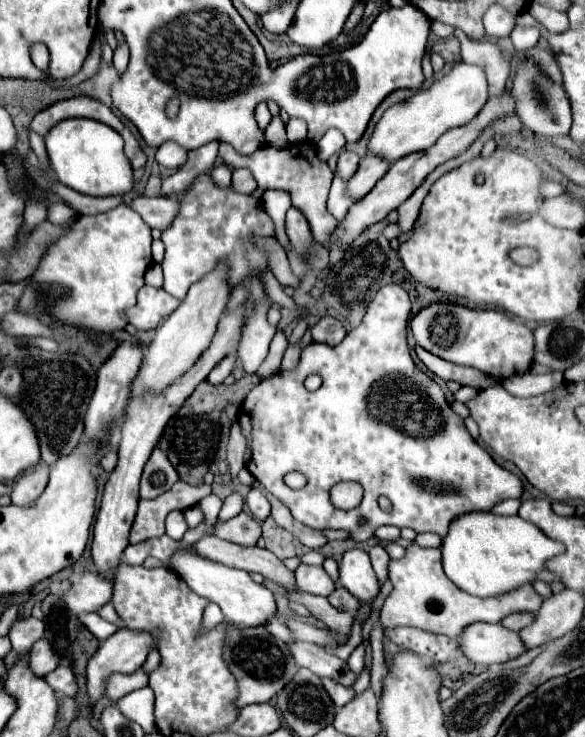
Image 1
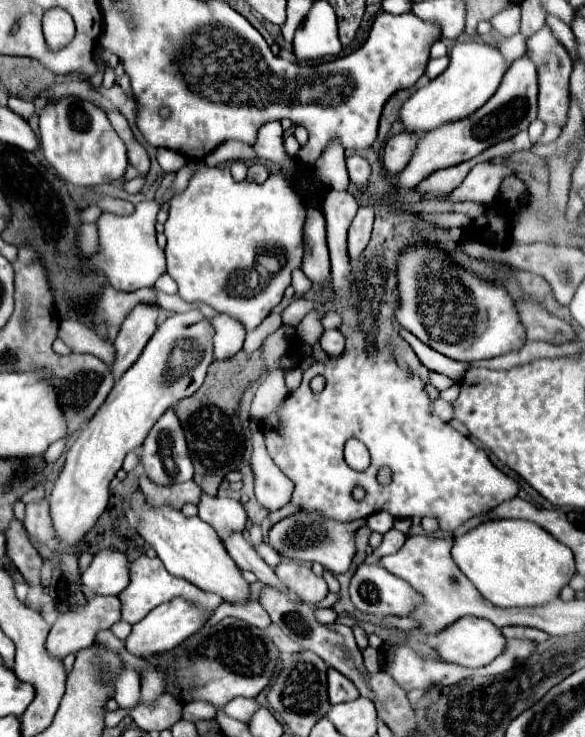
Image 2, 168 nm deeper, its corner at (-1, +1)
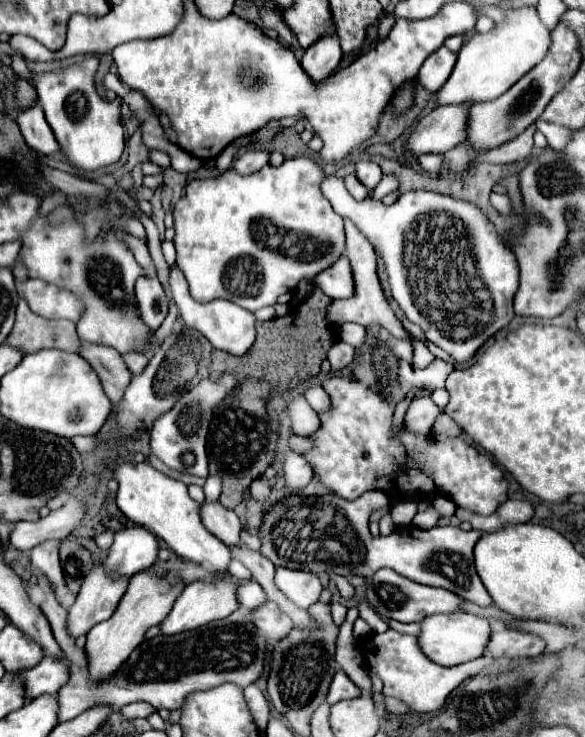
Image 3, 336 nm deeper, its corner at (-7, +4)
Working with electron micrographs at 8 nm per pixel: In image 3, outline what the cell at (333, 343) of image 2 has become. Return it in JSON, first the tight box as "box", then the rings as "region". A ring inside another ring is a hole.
{"box":[328,340,356,372],"region":[[[338,340],[338,342],[330,348],[330,352],[328,352],[328,362],[330,362],[330,366],[332,366],[332,372],[338,372],[338,370],[346,368],[346,366],[354,360],[354,354],[356,354],[356,352],[354,352],[354,348],[352,348],[350,344]]]}

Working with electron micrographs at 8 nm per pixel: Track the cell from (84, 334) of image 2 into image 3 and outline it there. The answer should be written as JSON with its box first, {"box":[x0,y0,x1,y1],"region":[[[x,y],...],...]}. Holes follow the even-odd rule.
{"box":[124,354,148,374],"region":[[[124,354],[124,362],[130,366],[132,374],[140,374],[148,366],[148,356],[144,356],[144,354]]]}

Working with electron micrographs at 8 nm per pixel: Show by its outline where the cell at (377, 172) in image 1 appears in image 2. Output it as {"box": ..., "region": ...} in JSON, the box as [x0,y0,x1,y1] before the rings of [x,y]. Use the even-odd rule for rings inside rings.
{"box":[382,133,418,175],"region":[[[398,133],[386,141],[384,155],[382,155],[382,167],[388,175],[400,173],[400,169],[410,161],[416,141],[418,137],[406,137],[406,133]]]}

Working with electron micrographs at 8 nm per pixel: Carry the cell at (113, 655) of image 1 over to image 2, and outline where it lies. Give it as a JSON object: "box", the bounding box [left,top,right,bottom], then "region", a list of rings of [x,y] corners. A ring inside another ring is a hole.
{"box":[124,599,206,657],"region":[[[172,599],[164,605],[158,605],[142,621],[132,625],[132,633],[126,637],[124,645],[136,657],[154,657],[154,655],[166,653],[166,651],[174,649],[176,645],[180,645],[186,637],[196,633],[204,625],[204,621],[206,621],[206,617],[194,605],[190,605],[184,599]]]}

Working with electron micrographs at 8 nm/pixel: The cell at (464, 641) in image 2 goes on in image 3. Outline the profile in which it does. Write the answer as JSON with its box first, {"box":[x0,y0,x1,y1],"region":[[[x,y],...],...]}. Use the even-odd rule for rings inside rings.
{"box":[418,614,490,666],"region":[[[434,614],[420,622],[420,634],[418,644],[420,650],[440,666],[456,666],[468,660],[476,660],[482,656],[482,650],[486,648],[490,636],[490,624],[486,618],[474,616],[474,614]]]}

